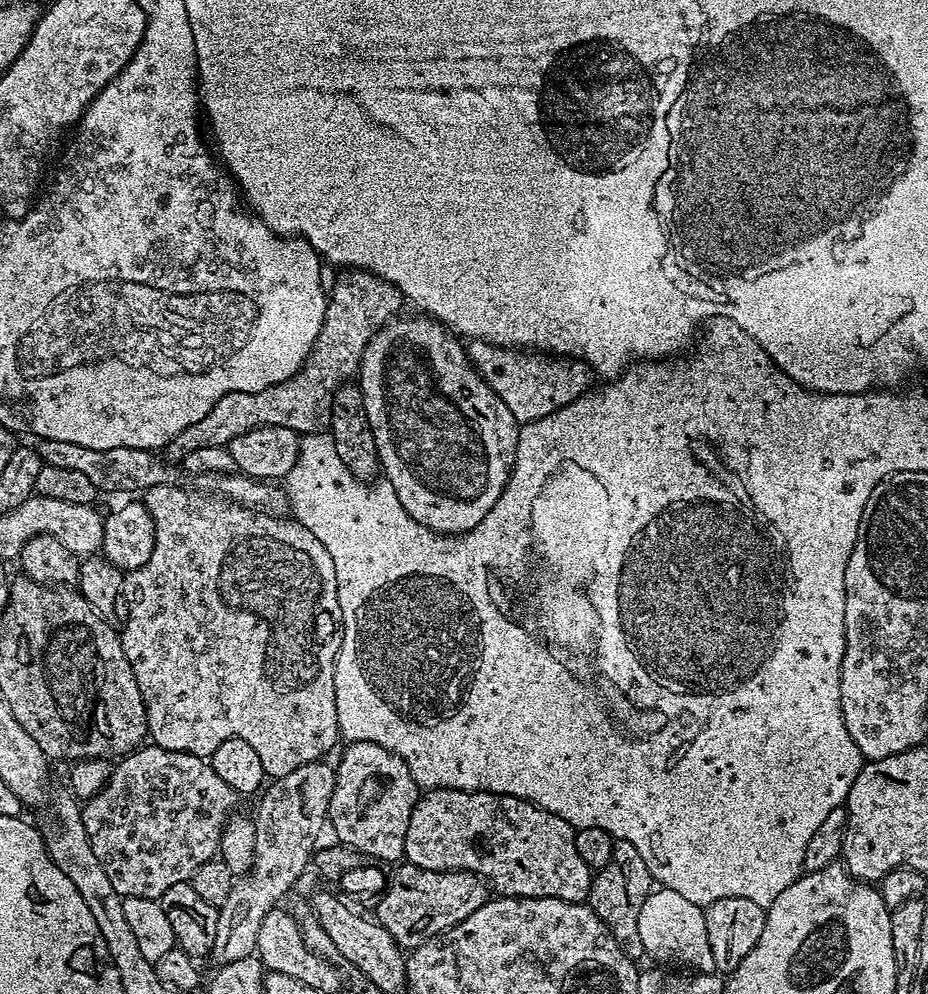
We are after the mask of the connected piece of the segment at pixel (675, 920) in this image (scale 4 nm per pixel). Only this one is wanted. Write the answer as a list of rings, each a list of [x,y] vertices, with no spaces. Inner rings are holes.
[[[663,886],[657,887],[646,898],[646,902],[642,902],[642,910],[638,914],[638,935],[642,937],[645,953],[664,966],[679,966],[693,973],[715,973],[710,938],[706,938],[704,913],[701,905],[682,898],[682,894],[674,894],[674,890]]]

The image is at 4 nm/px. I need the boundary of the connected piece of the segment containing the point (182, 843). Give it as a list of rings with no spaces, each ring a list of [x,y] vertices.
[[[141,746],[113,767],[110,778],[98,794],[83,801],[80,817],[86,826],[86,838],[90,838],[94,858],[102,862],[106,878],[110,878],[110,886],[118,890],[120,897],[159,900],[170,886],[189,883],[198,866],[217,859],[224,823],[230,818],[228,807],[232,800],[234,794],[230,786],[214,774],[211,763],[205,757]]]

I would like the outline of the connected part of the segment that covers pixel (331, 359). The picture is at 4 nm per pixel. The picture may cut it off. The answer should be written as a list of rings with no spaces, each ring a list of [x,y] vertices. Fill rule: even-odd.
[[[344,270],[339,275],[340,277],[330,284],[330,291],[327,293],[328,305],[326,314],[322,318],[322,328],[318,330],[318,338],[304,360],[304,365],[290,378],[266,386],[266,390],[222,394],[222,398],[218,398],[218,402],[214,402],[214,406],[210,406],[206,418],[198,418],[198,422],[194,422],[194,426],[186,426],[186,430],[182,430],[182,434],[178,434],[168,443],[166,456],[169,461],[182,462],[186,458],[186,454],[192,454],[194,450],[206,450],[206,446],[227,448],[229,442],[238,434],[246,434],[250,430],[262,426],[286,426],[286,430],[294,430],[301,434],[323,432],[329,427],[332,419],[332,399],[338,386],[351,381],[359,373],[360,359],[370,338],[399,313],[396,311],[399,310],[400,304],[402,305],[399,290],[393,284],[389,284],[387,280],[378,279],[373,272]]]

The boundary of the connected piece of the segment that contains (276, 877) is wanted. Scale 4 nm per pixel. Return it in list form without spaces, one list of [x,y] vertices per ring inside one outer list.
[[[323,759],[310,762],[306,766],[298,766],[298,770],[290,770],[290,774],[277,776],[259,793],[255,801],[256,813],[254,813],[254,862],[247,876],[233,879],[232,889],[226,897],[226,902],[216,913],[216,933],[214,934],[214,946],[210,953],[211,959],[216,959],[217,965],[238,962],[238,958],[246,958],[253,955],[258,942],[258,930],[262,926],[262,918],[280,899],[295,886],[304,872],[304,867],[311,865],[314,853],[318,847],[316,839],[320,831],[325,831],[328,818],[330,798],[334,794],[336,785],[336,770],[331,763]]]

